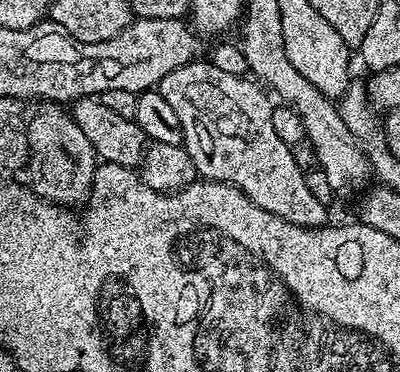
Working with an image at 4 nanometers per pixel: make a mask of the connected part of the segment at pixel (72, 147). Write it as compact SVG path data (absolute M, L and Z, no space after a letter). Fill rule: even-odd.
M43 101L36 107L39 108L35 112L30 112L27 127L27 140L31 146L31 190L36 191L39 198L58 203L67 209L74 208L74 203L86 204L95 181L97 166L97 156L93 145L89 145L89 137L77 129L66 106Z

